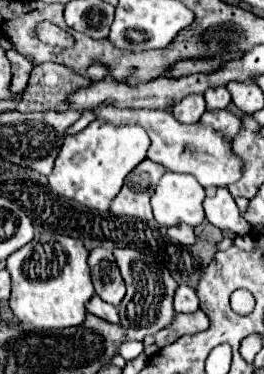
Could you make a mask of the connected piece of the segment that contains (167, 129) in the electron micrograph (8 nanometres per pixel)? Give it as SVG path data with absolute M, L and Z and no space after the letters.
M99 106L95 108L95 114L97 118L107 118L107 122L115 122L115 124L143 126L151 138L151 148L147 158L159 162L171 172L183 172L195 176L203 188L211 188L211 186L227 188L235 184L243 174L243 160L233 152L231 142L211 126L183 124L175 120L171 112L153 110L153 108L129 110L129 108L115 108L115 106Z

